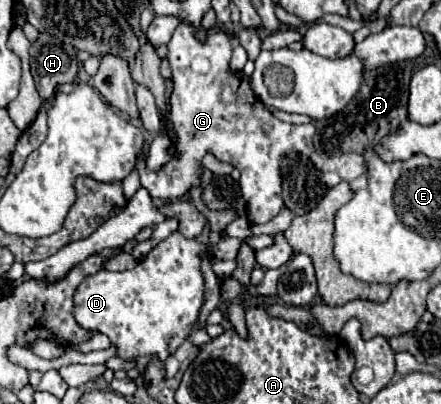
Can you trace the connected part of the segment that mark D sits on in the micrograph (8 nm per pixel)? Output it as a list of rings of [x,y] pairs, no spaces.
[[[173,232],[159,242],[133,270],[99,270],[87,276],[75,292],[73,316],[89,332],[101,332],[117,348],[117,356],[135,360],[141,378],[151,360],[167,362],[189,338],[205,302],[205,280],[201,274],[201,250],[197,240]]]

